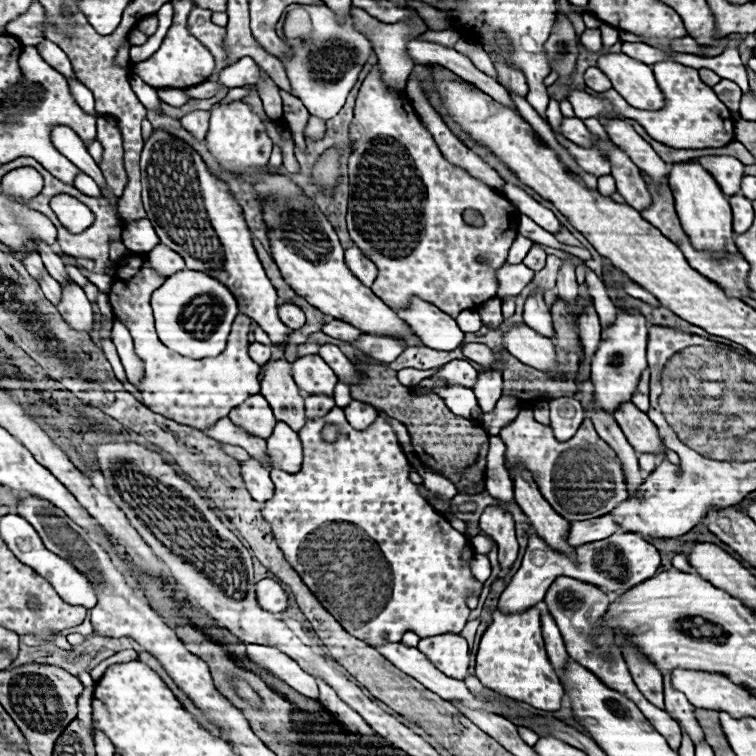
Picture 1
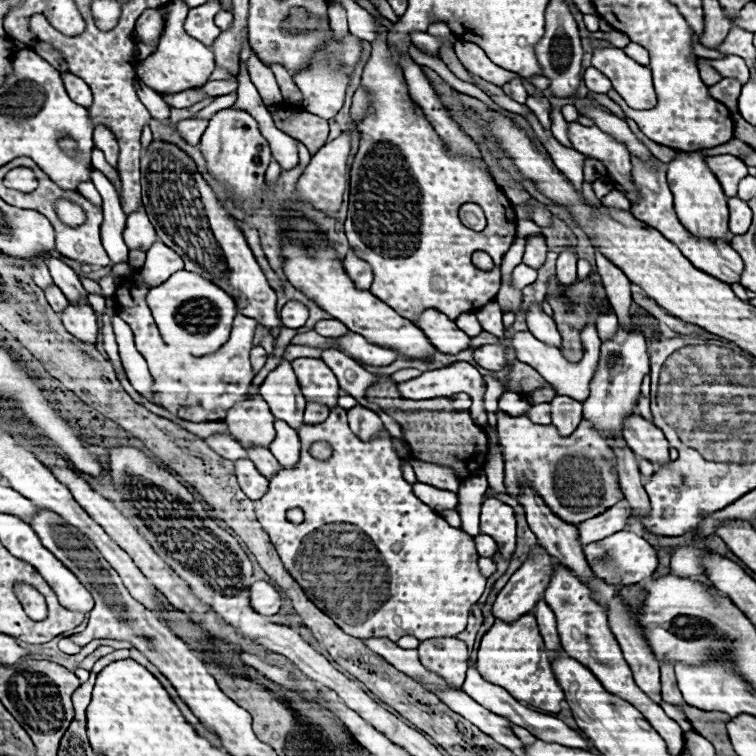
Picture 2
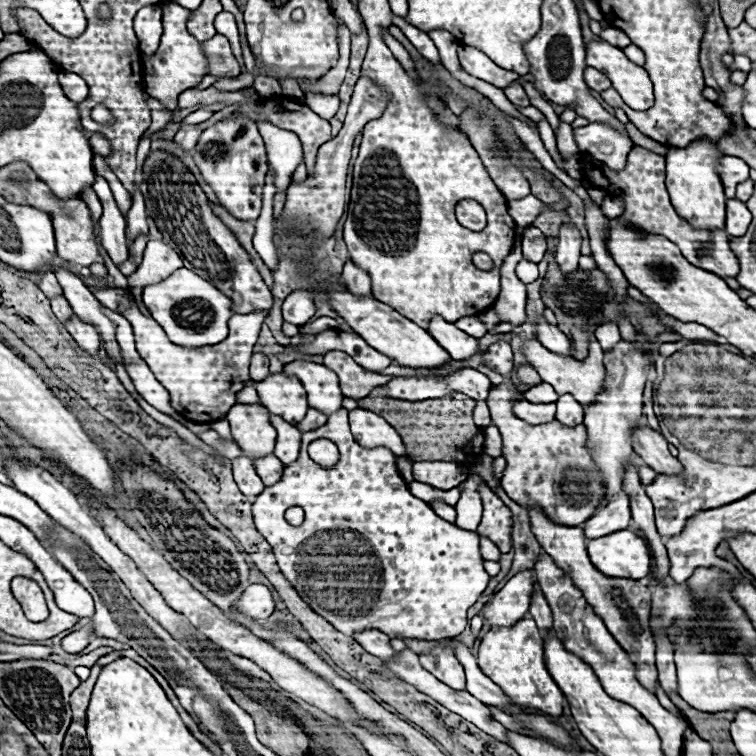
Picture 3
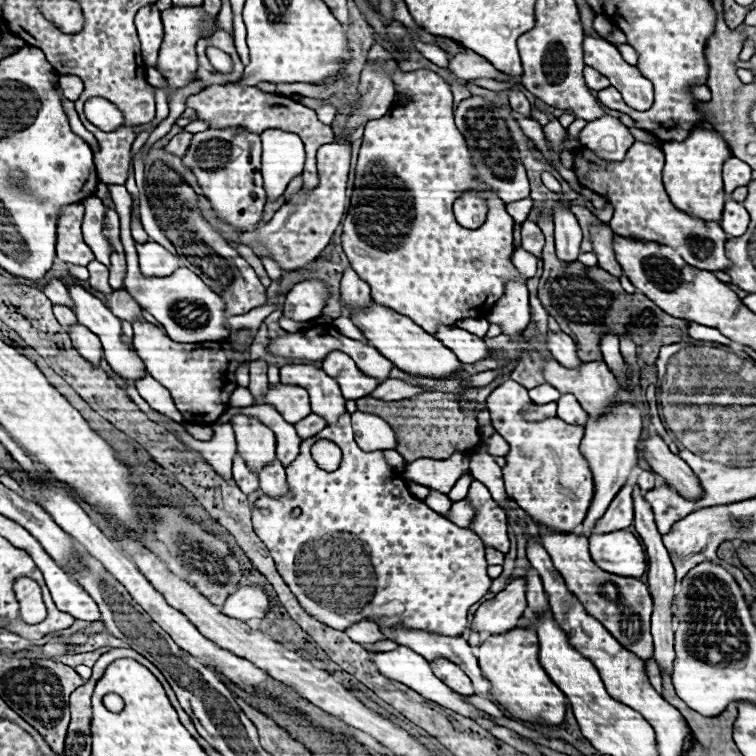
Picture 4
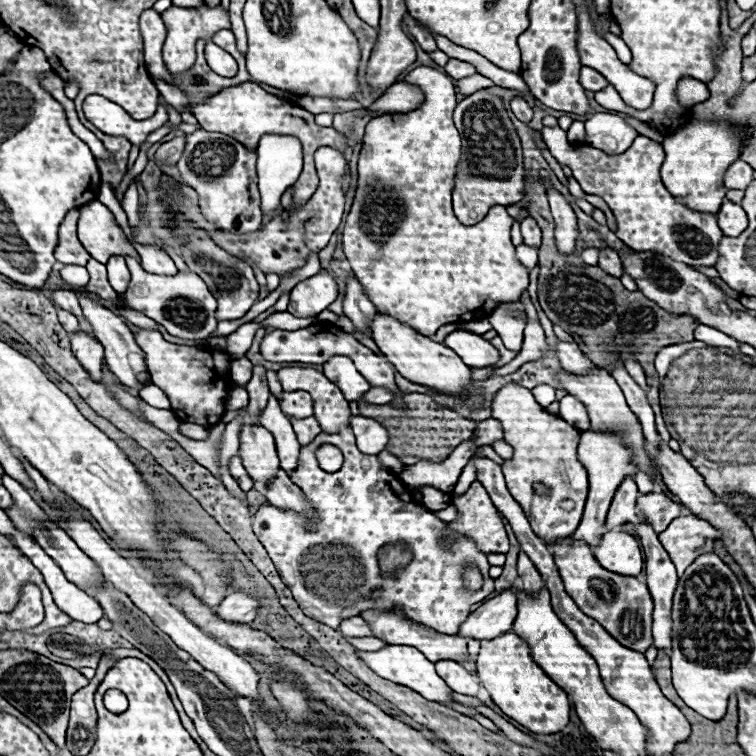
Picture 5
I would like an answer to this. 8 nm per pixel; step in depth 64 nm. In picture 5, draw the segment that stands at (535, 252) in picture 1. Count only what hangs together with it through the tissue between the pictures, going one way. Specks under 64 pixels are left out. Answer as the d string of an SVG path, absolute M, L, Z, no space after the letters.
M526 216L520 224L522 224L524 244L528 244L528 246L540 246L540 242L542 242L542 232L540 232L536 220L530 218L530 216Z

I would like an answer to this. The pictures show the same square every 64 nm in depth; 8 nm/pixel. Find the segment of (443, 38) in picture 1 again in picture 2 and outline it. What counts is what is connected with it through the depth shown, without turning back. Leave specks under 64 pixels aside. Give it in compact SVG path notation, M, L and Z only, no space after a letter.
M410 32L410 38L412 38L412 44L422 48L424 52L428 54L436 54L438 48L440 48L440 40L430 36L428 32Z

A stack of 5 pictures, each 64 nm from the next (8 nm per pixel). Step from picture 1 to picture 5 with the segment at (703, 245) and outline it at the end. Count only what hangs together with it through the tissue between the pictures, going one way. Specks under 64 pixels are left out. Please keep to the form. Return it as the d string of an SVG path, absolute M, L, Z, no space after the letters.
M690 118L676 132L668 134L662 144L666 150L666 158L660 168L664 186L688 208L716 214L726 194L722 184L724 170L736 162L736 158L740 158L744 146L744 132L738 128L738 124L726 120Z

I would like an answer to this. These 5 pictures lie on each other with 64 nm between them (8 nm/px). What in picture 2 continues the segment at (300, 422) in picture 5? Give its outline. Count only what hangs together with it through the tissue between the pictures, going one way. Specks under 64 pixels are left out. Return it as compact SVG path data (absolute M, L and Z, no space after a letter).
M308 402L306 406L306 414L304 414L304 424L316 424L316 422L324 422L324 418L328 418L328 408L316 402Z

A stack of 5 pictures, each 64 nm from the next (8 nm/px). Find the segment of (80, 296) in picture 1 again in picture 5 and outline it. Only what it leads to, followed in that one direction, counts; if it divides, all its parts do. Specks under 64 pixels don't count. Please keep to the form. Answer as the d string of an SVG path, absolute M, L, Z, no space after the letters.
M78 332L78 334L70 336L70 344L72 344L72 352L78 358L78 362L84 364L84 370L88 370L88 374L92 378L100 380L102 378L100 366L102 366L102 358L104 358L100 342L90 338L84 332Z

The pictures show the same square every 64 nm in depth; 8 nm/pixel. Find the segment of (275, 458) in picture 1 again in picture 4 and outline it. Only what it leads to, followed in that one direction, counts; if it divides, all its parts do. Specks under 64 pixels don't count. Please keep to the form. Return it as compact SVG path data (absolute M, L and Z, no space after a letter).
M250 406L244 408L231 407L225 415L232 417L237 414L245 414L250 417L255 417L261 422L264 422L275 434L276 437L276 458L286 468L292 464L292 460L299 454L301 440L294 430L294 426L290 422L286 422L278 410L274 406Z

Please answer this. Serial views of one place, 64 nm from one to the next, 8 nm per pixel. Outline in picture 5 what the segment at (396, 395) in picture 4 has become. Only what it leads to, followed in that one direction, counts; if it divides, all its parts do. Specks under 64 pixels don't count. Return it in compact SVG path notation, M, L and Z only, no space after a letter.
M370 388L366 394L360 396L360 400L368 402L368 404L386 404L392 400L392 394L384 388Z

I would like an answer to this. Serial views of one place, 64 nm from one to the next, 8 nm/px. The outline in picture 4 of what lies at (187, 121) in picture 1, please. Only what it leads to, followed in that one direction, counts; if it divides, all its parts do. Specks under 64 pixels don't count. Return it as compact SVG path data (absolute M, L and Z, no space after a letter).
M188 132L176 134L176 136L164 146L164 150L170 152L170 154L174 154L174 156L184 156L186 150L188 150L188 146L190 146L190 140L192 140L192 134L188 134Z

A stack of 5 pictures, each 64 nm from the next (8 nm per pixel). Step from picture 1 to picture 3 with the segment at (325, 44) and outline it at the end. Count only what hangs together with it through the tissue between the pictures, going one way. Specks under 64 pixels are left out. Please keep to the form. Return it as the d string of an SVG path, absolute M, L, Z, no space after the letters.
M306 94L306 104L324 120L330 120L340 106L338 96L314 96L314 94Z

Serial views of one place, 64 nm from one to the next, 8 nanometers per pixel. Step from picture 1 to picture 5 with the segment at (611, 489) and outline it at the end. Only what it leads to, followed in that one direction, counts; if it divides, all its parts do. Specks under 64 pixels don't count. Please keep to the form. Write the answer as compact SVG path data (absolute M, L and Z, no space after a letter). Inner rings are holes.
M506 384L494 396L491 411L492 418L502 422L504 442L514 448L514 458L502 464L504 476L506 476L506 482L508 482L508 490L520 502L526 516L530 518L530 526L532 526L534 534L538 538L542 538L546 544L556 544L556 542L572 536L576 526L580 524L582 510L584 510L586 496L588 496L588 474L586 474L584 466L578 462L578 458L576 458L576 450L578 450L578 442L580 442L580 430L576 426L564 422L562 418L548 414L536 402L531 391L518 386L518 384ZM536 482L546 482L552 488L550 496L538 496L534 492Z

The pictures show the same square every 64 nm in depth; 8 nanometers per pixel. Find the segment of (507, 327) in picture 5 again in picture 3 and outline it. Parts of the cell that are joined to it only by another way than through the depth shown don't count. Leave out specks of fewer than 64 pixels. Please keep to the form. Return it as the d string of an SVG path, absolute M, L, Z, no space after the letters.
M516 242L500 268L502 290L494 302L494 310L500 322L510 322L512 326L526 322L526 284L522 284L514 272L520 258L522 258L522 250L520 250L520 242Z

